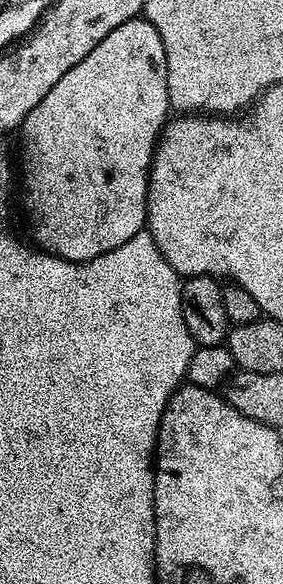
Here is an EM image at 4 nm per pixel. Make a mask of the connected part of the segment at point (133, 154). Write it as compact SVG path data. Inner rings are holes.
M146 17L117 25L23 119L23 203L31 218L31 235L42 250L74 263L84 263L117 245L147 225L147 190L155 144L172 110L167 88L167 62L161 33Z

